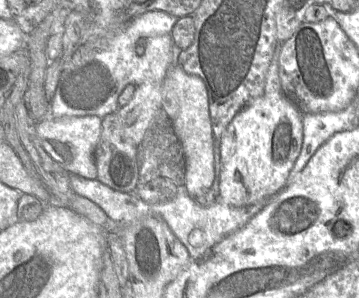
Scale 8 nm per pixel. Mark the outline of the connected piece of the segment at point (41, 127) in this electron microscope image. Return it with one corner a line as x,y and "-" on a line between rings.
88,115
80,117
49,116
38,123
38,135
43,149
66,171
86,179
97,179
97,166
94,153
98,144
102,127
102,118

